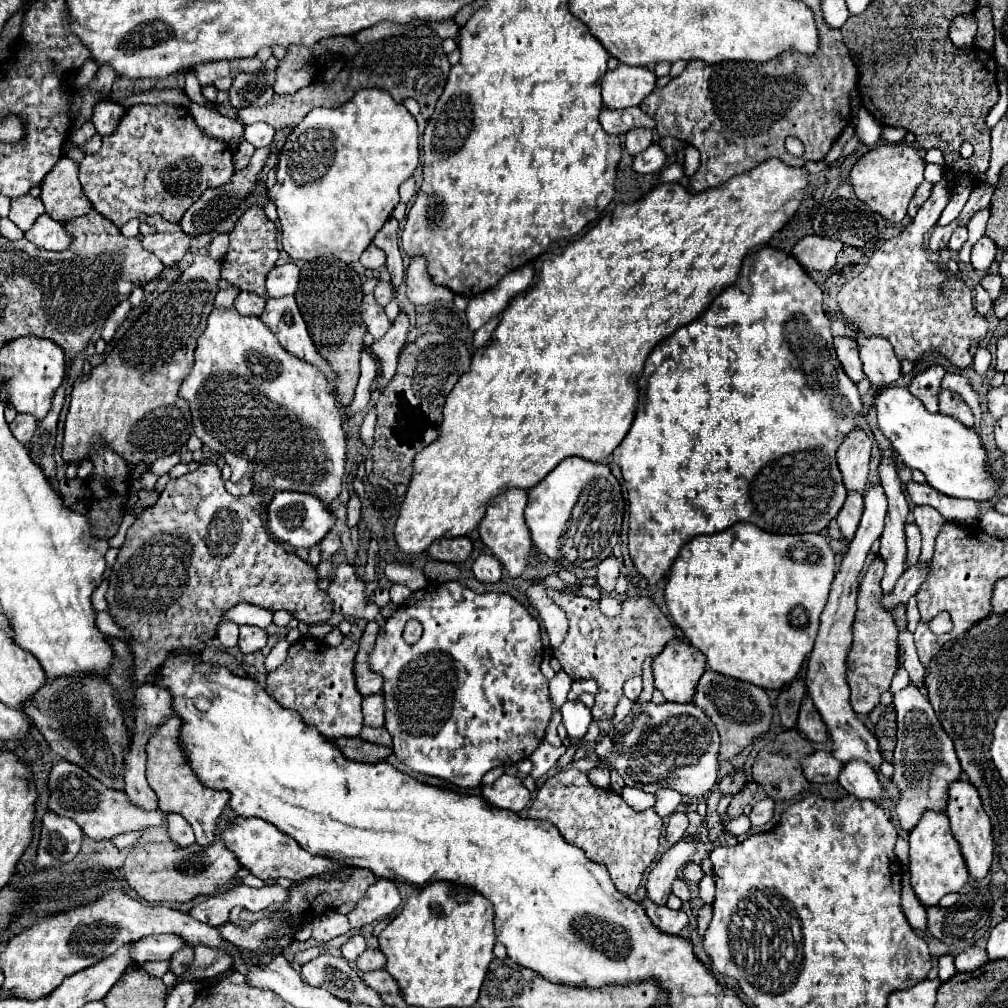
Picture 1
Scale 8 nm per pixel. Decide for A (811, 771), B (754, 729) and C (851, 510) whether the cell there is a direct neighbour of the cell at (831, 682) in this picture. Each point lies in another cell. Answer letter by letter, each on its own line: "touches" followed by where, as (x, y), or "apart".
A: touches (835, 757)
B: apart
C: touches (859, 521)

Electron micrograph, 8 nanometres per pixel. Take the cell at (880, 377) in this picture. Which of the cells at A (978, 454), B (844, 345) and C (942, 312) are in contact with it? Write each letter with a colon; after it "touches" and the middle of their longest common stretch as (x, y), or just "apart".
A: touches (883, 388)
B: touches (859, 354)
C: touches (882, 338)

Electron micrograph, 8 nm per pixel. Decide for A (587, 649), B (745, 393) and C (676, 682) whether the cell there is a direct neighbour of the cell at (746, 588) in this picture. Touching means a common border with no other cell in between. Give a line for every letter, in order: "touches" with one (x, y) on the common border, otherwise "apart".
A: touches (671, 619)
B: touches (732, 526)
C: touches (698, 650)

